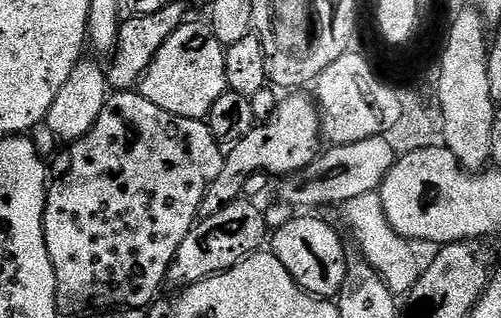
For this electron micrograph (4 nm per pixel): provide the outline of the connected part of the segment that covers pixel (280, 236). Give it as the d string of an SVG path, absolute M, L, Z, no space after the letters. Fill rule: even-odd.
M296 215L290 223L271 234L270 251L307 293L325 299L335 298L339 294L346 279L349 254L344 253L339 235L326 222L316 217Z

